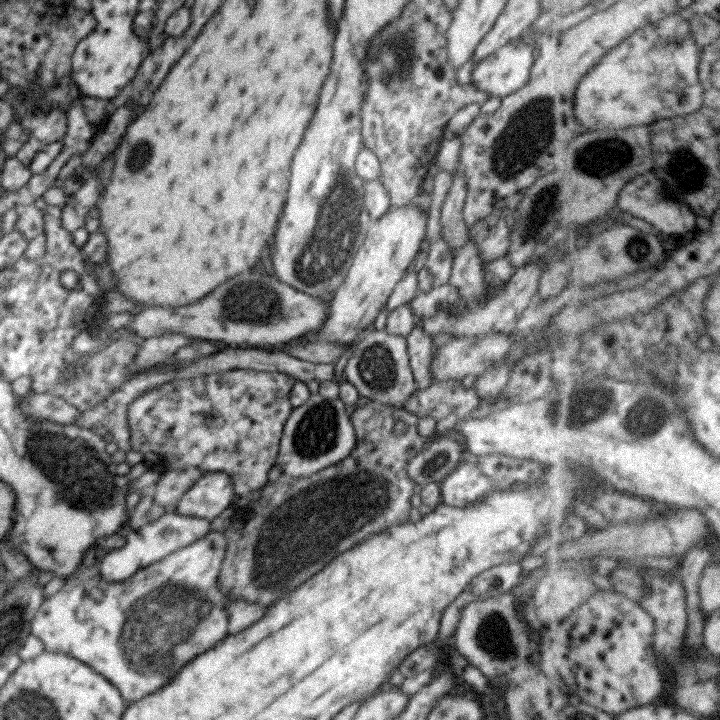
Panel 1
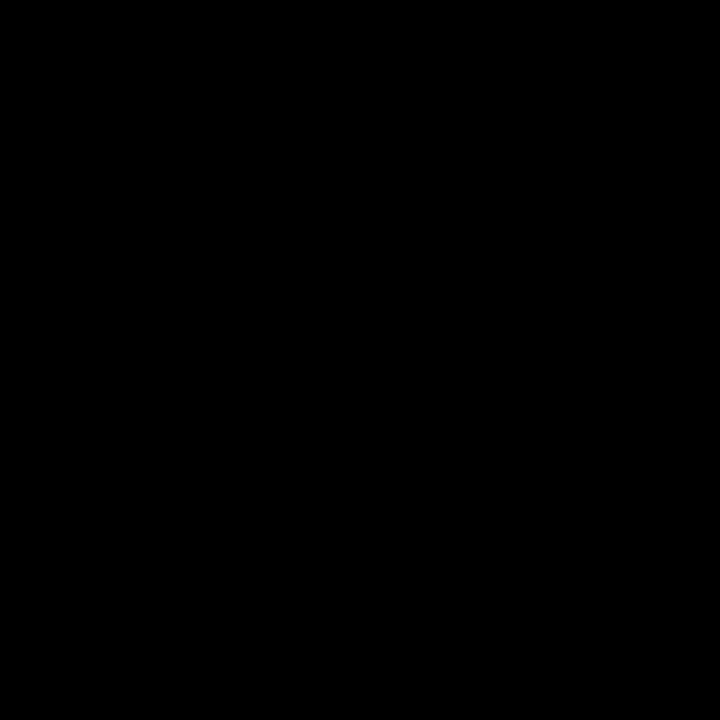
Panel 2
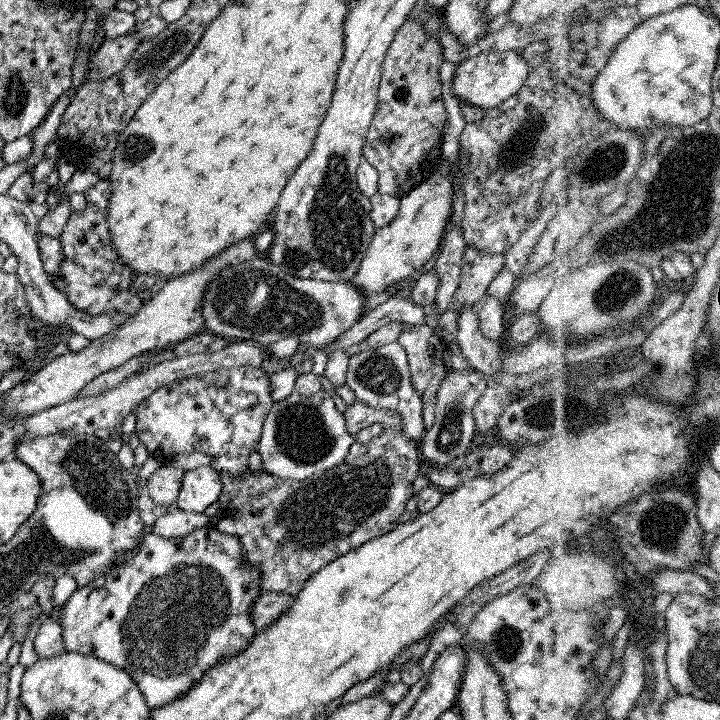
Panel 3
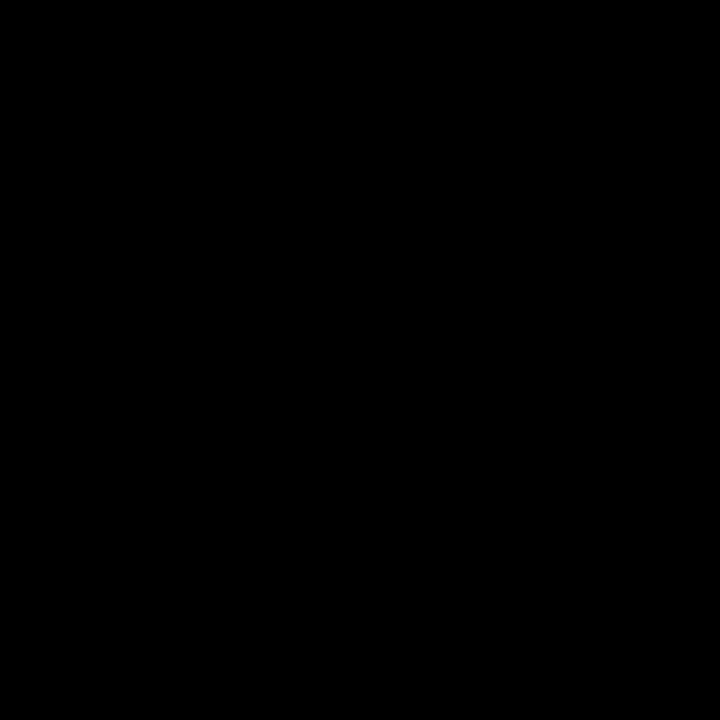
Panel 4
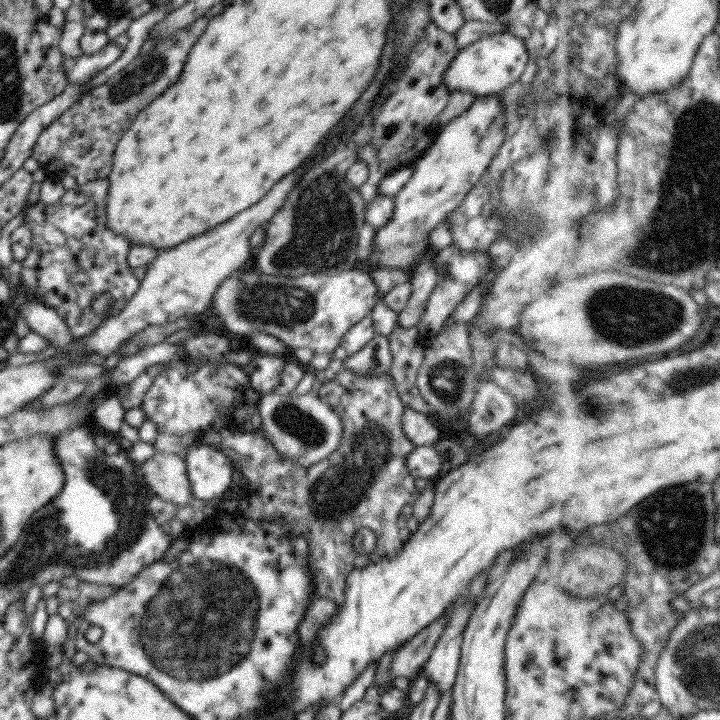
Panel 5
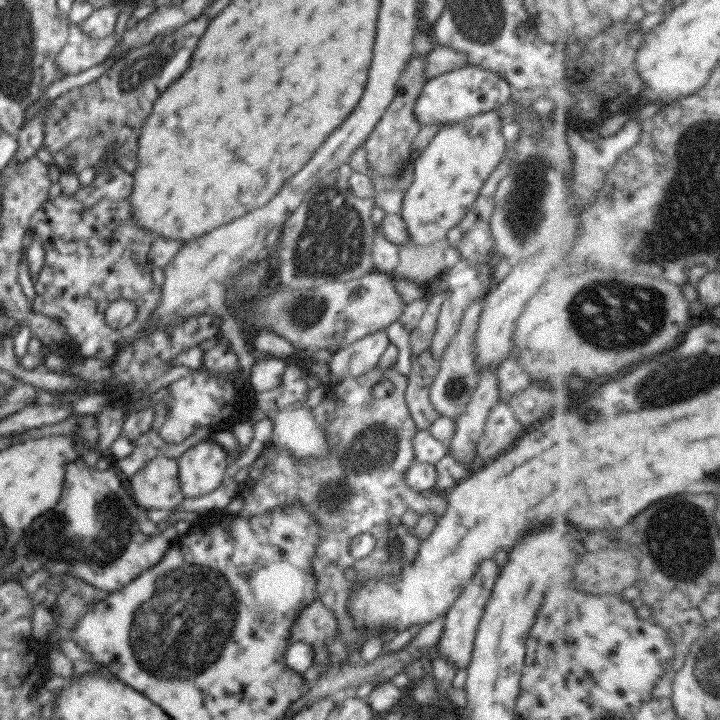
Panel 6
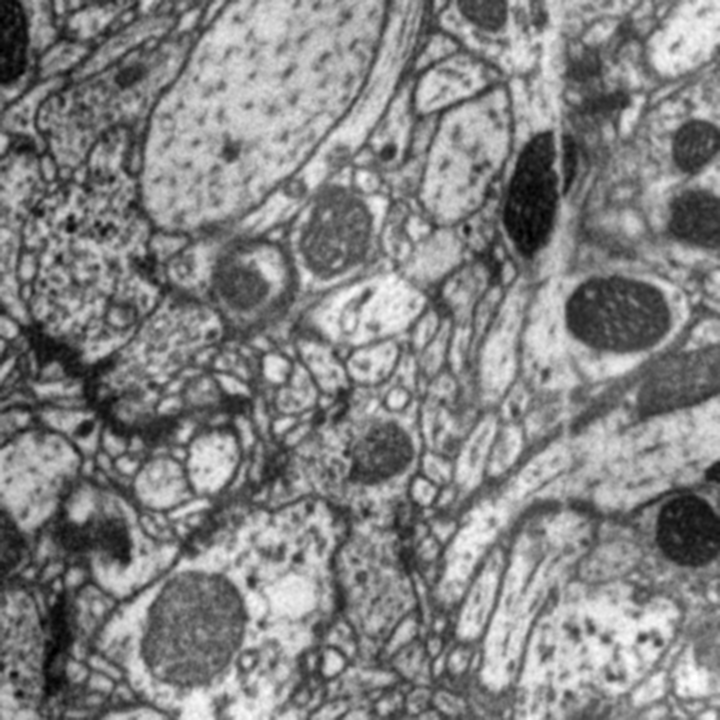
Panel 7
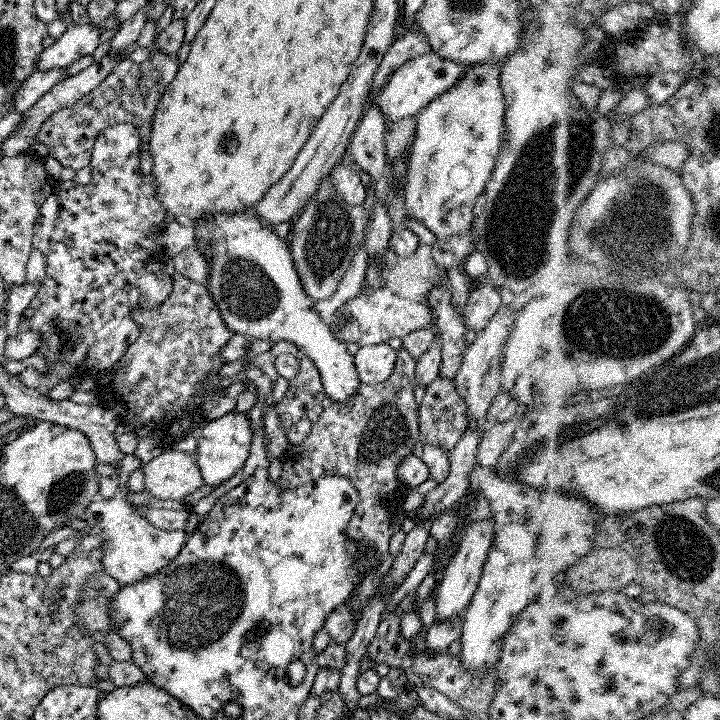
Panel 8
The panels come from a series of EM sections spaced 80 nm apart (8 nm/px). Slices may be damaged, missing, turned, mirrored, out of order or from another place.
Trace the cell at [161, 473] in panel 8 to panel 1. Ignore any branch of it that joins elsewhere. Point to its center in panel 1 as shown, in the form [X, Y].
[171, 486]

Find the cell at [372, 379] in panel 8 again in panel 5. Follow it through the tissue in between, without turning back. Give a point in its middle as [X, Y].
[359, 335]

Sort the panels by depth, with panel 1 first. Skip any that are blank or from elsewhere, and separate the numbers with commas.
1, 3, 5, 6, 7, 8

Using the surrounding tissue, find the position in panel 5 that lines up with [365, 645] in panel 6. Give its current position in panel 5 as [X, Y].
[373, 647]

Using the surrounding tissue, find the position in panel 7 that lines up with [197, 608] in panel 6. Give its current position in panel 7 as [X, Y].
[204, 614]

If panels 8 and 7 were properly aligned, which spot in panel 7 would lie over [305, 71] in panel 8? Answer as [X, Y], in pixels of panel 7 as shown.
[318, 84]

